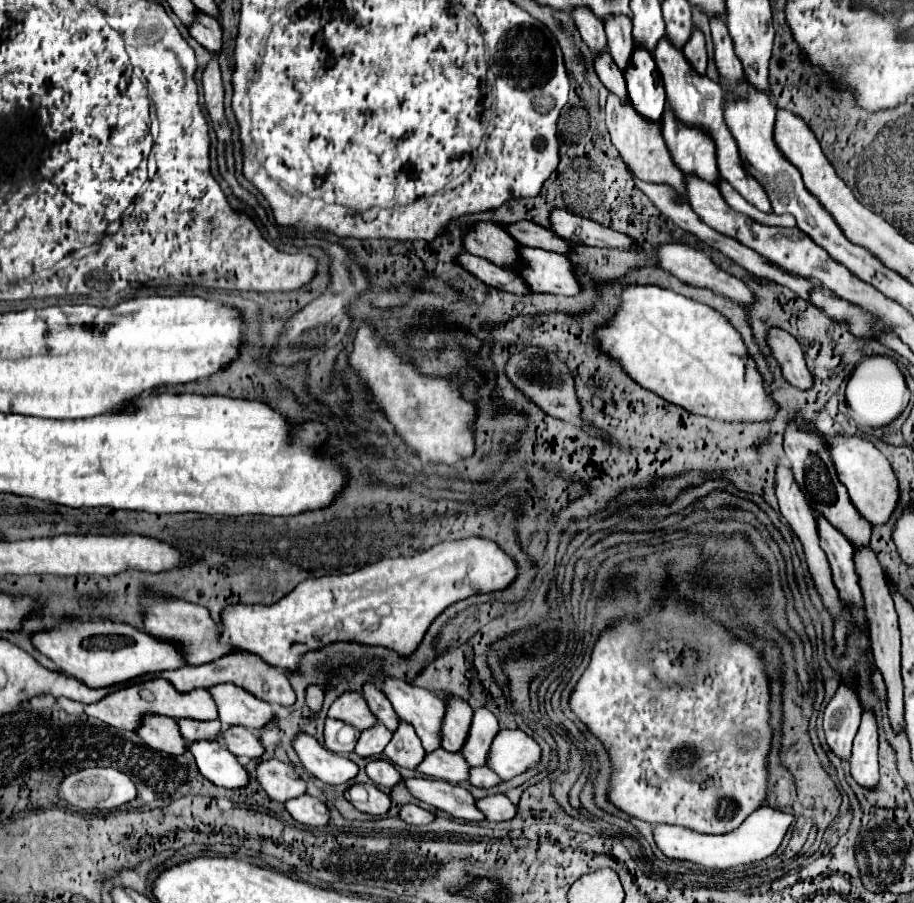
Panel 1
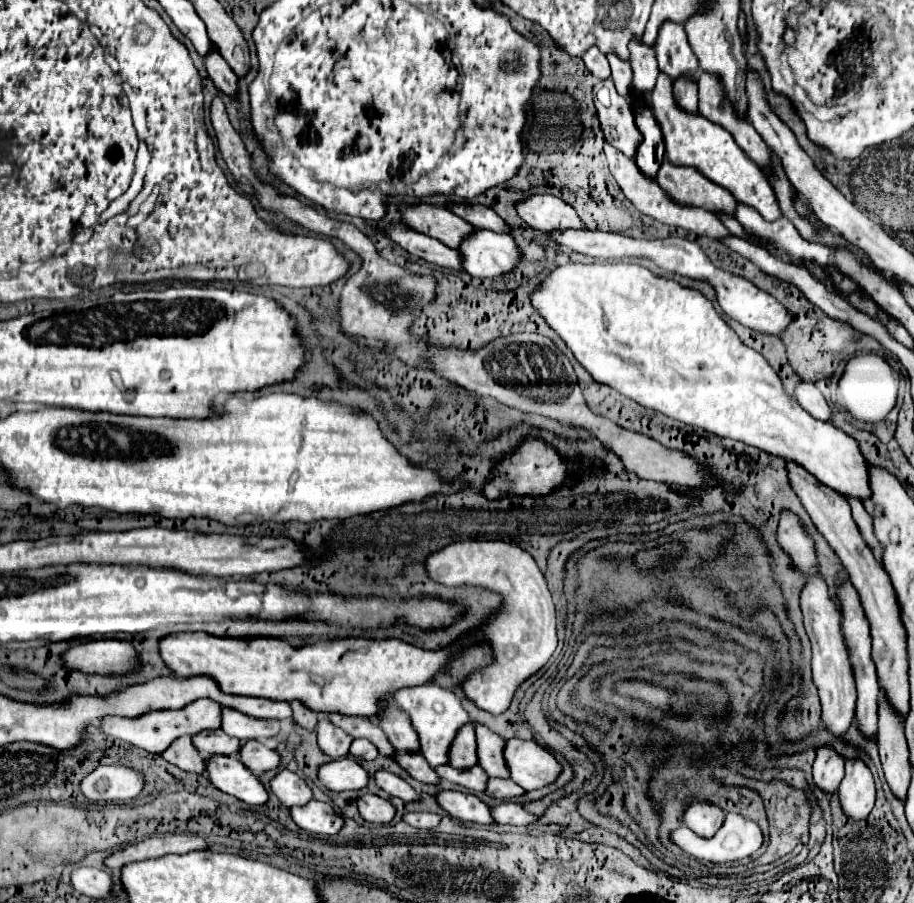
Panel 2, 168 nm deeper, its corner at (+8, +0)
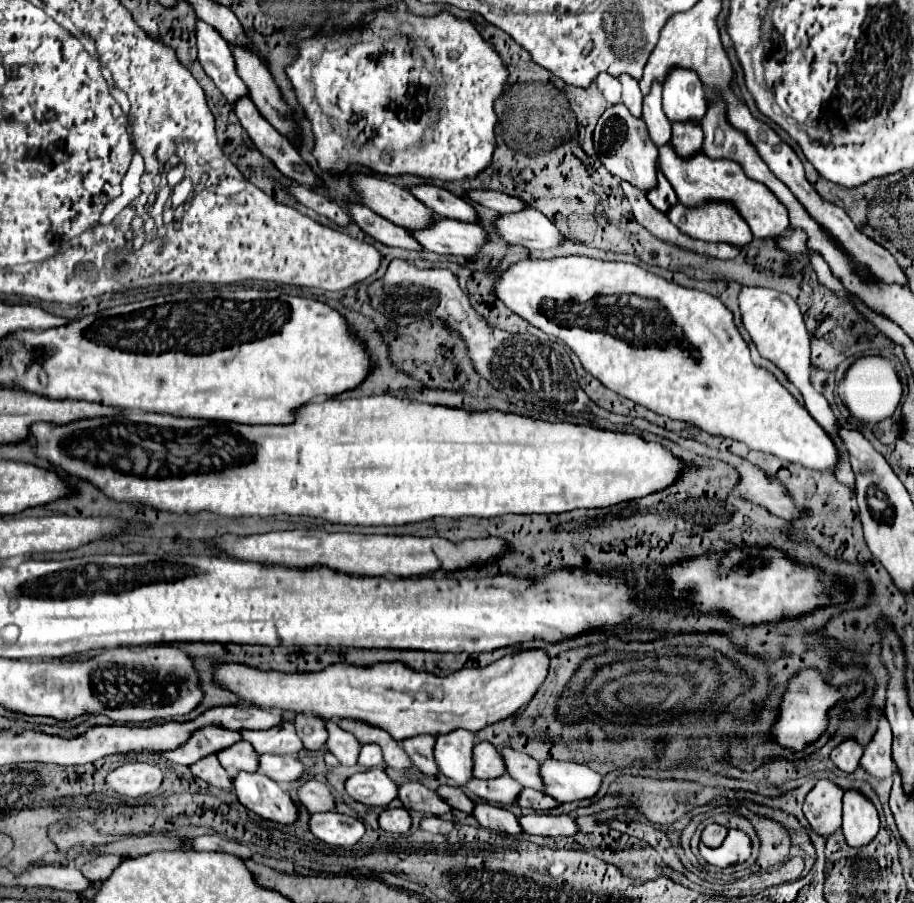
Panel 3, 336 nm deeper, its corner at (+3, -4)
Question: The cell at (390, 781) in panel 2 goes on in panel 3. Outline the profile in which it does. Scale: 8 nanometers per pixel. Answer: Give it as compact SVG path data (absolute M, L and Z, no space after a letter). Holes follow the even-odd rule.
M407 781L399 785L399 799L405 809L421 811L425 815L445 815L451 809L435 791L417 781Z

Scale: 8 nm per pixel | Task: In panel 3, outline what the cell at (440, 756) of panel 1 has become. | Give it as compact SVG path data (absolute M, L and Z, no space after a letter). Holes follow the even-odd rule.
M503 773L499 779L471 779L465 789L471 795L477 795L479 799L485 799L493 805L511 805L523 787L515 783L507 773Z

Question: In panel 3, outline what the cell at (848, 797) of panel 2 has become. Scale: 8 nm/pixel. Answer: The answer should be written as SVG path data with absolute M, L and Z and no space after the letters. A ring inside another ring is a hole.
M847 789L843 795L843 833L849 845L861 847L879 831L879 815L869 797L859 789Z

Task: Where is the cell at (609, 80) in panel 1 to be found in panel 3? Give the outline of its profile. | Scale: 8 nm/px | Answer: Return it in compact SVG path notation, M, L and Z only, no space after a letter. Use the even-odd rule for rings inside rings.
M617 103L617 105L607 107L607 111L599 117L593 139L595 139L597 155L599 155L601 163L609 169L609 173L629 181L631 185L639 187L641 191L649 191L651 187L655 187L655 173L657 173L657 165L659 165L657 147L655 147L655 143L651 143L643 119L633 117L625 105Z

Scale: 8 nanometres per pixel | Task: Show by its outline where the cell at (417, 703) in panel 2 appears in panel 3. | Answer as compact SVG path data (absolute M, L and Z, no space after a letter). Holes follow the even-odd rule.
M467 729L437 735L435 763L439 767L439 773L453 779L457 787L463 787L471 779L473 741L477 741L477 737Z

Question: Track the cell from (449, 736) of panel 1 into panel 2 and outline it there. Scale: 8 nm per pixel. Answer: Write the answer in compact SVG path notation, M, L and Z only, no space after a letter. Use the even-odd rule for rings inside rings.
M466 723L466 727L458 731L458 739L454 739L454 747L450 747L450 765L456 769L470 769L478 765L474 725Z

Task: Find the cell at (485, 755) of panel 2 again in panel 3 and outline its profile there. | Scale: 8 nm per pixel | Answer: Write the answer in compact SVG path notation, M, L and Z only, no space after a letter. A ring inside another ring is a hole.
M501 747L499 753L503 755L503 763L505 763L507 773L515 781L519 781L523 787L543 791L543 783L539 777L539 763L533 757L525 755L521 751L515 751L511 747Z

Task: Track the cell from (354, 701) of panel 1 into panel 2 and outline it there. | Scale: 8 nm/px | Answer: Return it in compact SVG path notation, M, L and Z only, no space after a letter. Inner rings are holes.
M328 715L328 719L340 727L342 731L346 731L352 737L364 737L368 741L372 741L376 745L376 749L380 751L380 755L384 757L392 757L394 747L390 745L388 737L384 735L384 731L378 727L376 721L372 719L358 719L358 717L348 717L348 715Z

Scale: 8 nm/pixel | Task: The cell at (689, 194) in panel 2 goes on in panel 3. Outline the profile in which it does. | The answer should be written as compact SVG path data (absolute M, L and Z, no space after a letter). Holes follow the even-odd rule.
M703 201L699 207L685 207L677 203L667 211L667 217L689 237L705 241L725 241L733 245L747 245L753 235L739 211L727 201Z

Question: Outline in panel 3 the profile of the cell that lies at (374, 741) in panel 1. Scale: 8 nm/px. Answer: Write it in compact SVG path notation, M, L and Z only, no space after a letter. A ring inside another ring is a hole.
M375 743L363 745L361 753L359 753L359 765L363 765L363 767L379 767L379 765L383 765L381 747L375 745Z

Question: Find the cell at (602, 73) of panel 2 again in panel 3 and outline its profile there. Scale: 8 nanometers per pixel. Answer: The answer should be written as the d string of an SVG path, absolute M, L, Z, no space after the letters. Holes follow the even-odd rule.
M603 73L603 75L597 75L595 83L597 83L599 91L605 95L605 99L607 99L609 105L611 105L611 103L615 105L615 103L621 101L621 83L617 81L617 77Z

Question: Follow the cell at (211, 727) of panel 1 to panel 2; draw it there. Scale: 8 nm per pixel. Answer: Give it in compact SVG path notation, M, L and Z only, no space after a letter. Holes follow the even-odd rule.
M222 729L202 731L202 735L194 735L192 739L204 759L212 757L212 755L234 755L242 747L242 743L238 743L238 739L228 737Z

